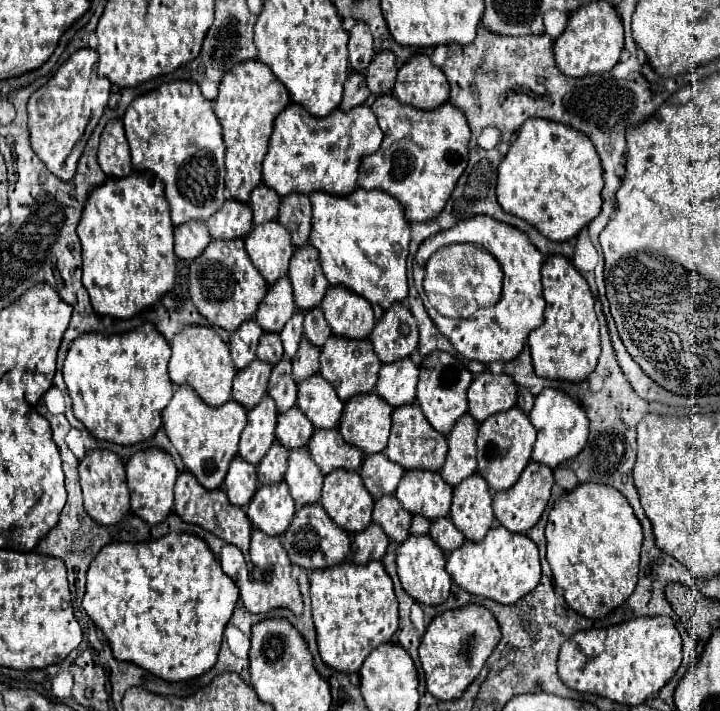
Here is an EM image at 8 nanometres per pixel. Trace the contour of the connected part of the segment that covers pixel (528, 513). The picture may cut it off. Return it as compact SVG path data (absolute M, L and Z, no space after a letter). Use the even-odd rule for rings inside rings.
M530 461L526 465L526 469L522 471L518 483L512 489L494 495L494 515L500 521L500 525L506 527L506 529L510 529L512 533L528 533L538 523L542 511L546 509L552 485L554 485L552 469L546 467L546 465L542 465L542 463Z

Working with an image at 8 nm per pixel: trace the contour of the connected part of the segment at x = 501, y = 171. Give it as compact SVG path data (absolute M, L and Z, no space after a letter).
M528 119L498 165L496 199L500 207L528 221L550 241L568 241L580 233L602 207L602 167L592 141L568 125Z

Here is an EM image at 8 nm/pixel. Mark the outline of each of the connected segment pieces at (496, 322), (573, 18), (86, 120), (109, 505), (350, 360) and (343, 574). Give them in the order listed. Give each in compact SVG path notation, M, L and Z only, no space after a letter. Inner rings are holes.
M474 215L470 219L460 221L456 227L448 231L440 231L426 239L416 257L414 257L414 283L416 289L424 301L424 307L434 321L434 325L450 339L454 349L464 355L470 361L480 361L488 365L490 361L510 361L516 359L528 339L528 333L544 323L544 297L542 297L542 281L540 281L540 269L542 269L544 257L542 253L530 243L530 239L518 231L516 227L498 223L486 215ZM452 243L472 243L488 251L490 255L496 257L498 263L502 263L502 295L500 301L494 307L482 307L478 309L470 319L450 319L434 311L430 307L426 291L422 289L422 279L424 279L424 265L436 253L440 247L452 245Z
M592 1L570 13L564 33L554 41L556 65L564 75L586 77L610 71L624 49L624 29L614 7L608 1Z
M78 49L44 87L32 93L28 101L28 131L32 151L48 167L48 171L62 181L70 181L74 177L78 159L110 97L110 81L96 75L96 65L96 51Z
M102 449L88 451L80 461L78 471L80 471L80 485L82 485L86 513L100 525L114 525L122 521L130 511L130 495L128 495L126 473L120 457L114 455L112 451L102 451Z
M332 335L320 351L320 375L336 389L342 401L348 401L360 393L374 391L380 367L382 363L378 363L378 357L374 355L368 339L342 339Z
M346 561L330 569L312 571L310 595L318 651L334 671L358 673L370 651L388 643L398 629L398 601L392 579L380 561L370 561L368 565Z

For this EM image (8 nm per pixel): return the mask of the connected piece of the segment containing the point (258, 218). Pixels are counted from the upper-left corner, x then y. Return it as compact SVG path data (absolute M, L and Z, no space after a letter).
M258 185L252 191L250 209L254 213L254 225L274 221L278 215L278 207L280 207L280 197L276 195L276 191L268 189L266 185Z

